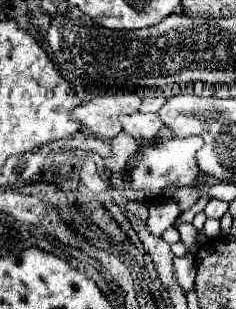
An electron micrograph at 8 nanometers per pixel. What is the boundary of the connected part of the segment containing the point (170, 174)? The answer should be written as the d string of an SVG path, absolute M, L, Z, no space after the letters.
M184 137L184 139L170 139L170 141L154 141L146 145L136 161L136 167L124 167L122 181L130 185L134 193L144 191L150 199L158 199L168 187L196 187L196 179L200 179L202 171L196 163L196 153L204 143L200 137Z

